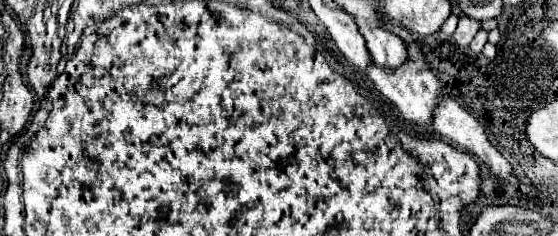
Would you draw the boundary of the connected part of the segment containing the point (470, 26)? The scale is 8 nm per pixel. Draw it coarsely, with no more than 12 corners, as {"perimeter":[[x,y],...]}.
{"perimeter":[[469,16],[459,18],[453,40],[465,48],[473,40],[481,22]]}

